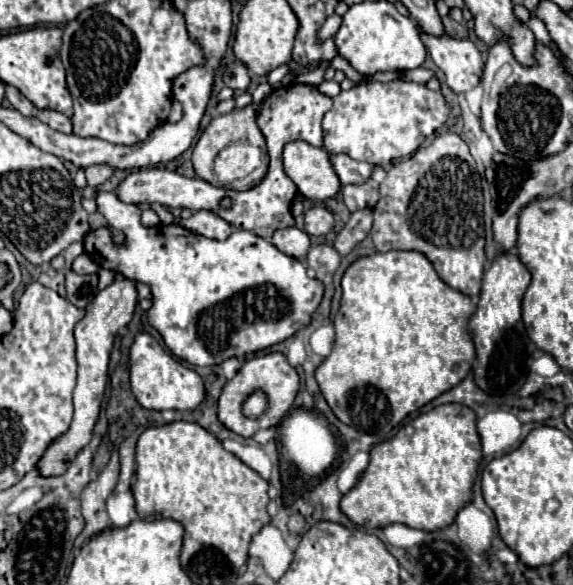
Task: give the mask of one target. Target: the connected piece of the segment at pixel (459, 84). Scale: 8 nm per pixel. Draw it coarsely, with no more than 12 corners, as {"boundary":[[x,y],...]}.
{"boundary":[[422,40],[456,94],[478,86],[484,56],[470,40]]}

